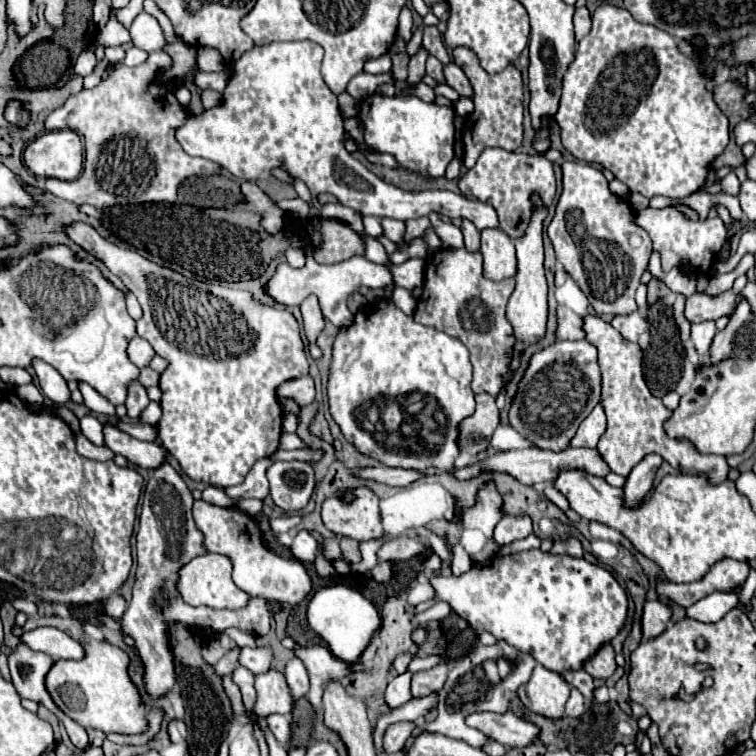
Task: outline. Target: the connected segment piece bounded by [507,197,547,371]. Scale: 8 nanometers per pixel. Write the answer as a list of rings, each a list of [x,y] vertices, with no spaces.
[[[533,197],[537,211],[531,217],[531,223],[525,231],[523,237],[515,239],[515,249],[517,249],[517,287],[509,299],[507,305],[507,319],[511,321],[513,329],[515,329],[515,351],[513,351],[513,363],[511,363],[511,371],[517,369],[519,363],[519,353],[523,351],[523,347],[535,343],[537,339],[541,339],[545,335],[545,325],[547,325],[547,281],[545,281],[545,271],[543,271],[543,239],[541,239],[541,223],[547,217],[547,209],[543,209],[541,201],[537,197]]]

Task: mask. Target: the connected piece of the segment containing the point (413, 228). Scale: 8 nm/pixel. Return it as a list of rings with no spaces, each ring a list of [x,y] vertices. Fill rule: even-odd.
[[[421,217],[419,221],[407,221],[407,231],[405,231],[405,241],[413,241],[413,237],[425,239],[425,231],[431,227],[429,217]]]

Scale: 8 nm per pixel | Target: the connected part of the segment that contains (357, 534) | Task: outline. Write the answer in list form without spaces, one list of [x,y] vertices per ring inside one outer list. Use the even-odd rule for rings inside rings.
[[[365,487],[355,491],[355,499],[349,505],[339,503],[339,495],[327,499],[321,515],[325,527],[335,535],[345,535],[359,543],[383,537],[379,497]]]

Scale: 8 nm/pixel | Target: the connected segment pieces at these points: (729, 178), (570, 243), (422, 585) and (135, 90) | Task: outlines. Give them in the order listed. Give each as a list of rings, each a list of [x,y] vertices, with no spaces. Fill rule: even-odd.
[[[730,172],[730,174],[724,177],[720,182],[722,191],[729,195],[737,196],[741,185],[738,180],[737,176],[733,174],[733,172]]]
[[[561,163],[563,171],[563,191],[555,209],[555,217],[547,227],[547,235],[553,243],[557,261],[563,263],[565,271],[575,279],[575,283],[581,287],[581,291],[587,295],[591,307],[597,315],[629,315],[637,311],[635,303],[635,289],[639,285],[639,279],[643,271],[647,269],[647,261],[651,255],[651,239],[649,233],[637,225],[633,225],[635,211],[631,205],[613,195],[607,187],[607,179],[603,173],[587,163]]]
[[[421,579],[421,581],[411,589],[407,601],[409,601],[411,605],[417,605],[417,603],[421,603],[421,601],[429,601],[429,599],[433,599],[433,597],[435,597],[433,589],[429,587],[429,583],[427,583],[425,579]]]
[[[165,51],[151,53],[139,67],[121,65],[97,87],[71,95],[63,107],[47,117],[47,131],[71,129],[83,135],[85,141],[85,169],[59,191],[61,199],[95,207],[149,201],[175,203],[177,187],[185,177],[213,175],[219,171],[217,163],[187,155],[175,141],[173,131],[183,125],[187,109],[173,97],[175,83],[159,85],[153,81],[157,71],[169,65],[171,59]]]

